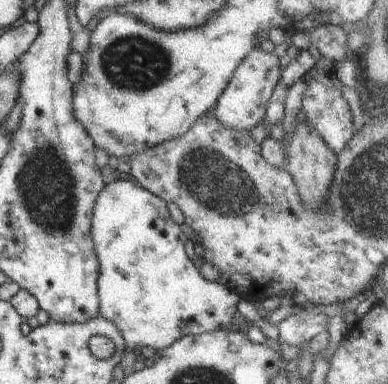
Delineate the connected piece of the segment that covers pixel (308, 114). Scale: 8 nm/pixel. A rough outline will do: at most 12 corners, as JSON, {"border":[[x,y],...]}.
{"border":[[333,69],[312,75],[301,116],[336,155],[354,136]]}

